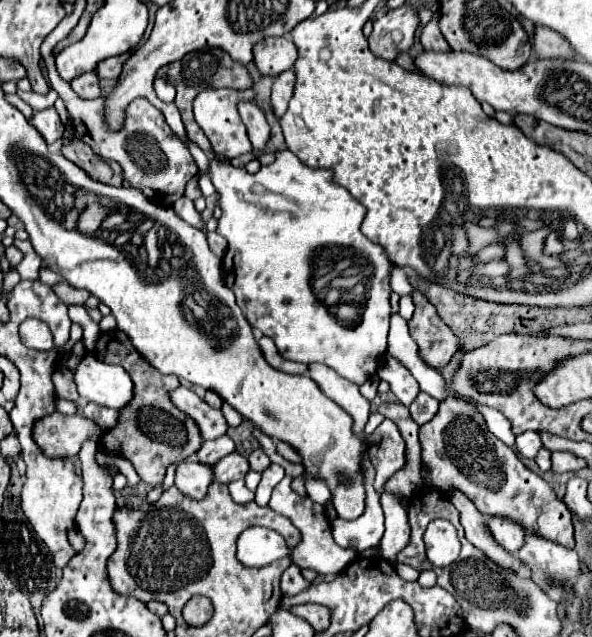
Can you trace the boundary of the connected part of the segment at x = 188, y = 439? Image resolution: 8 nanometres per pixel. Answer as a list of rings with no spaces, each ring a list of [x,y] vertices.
[[[118,329],[100,333],[96,341],[96,357],[106,363],[122,365],[130,373],[130,379],[134,383],[134,397],[122,411],[118,411],[116,427],[104,431],[98,445],[104,453],[126,457],[144,483],[148,483],[150,487],[158,487],[172,463],[184,461],[202,445],[202,437],[194,419],[188,419],[188,415],[182,413],[170,399],[170,391],[174,391],[180,381],[174,375],[162,375],[154,371],[154,367],[150,367],[150,363],[146,363],[146,359],[138,355],[130,339],[126,339],[126,335],[122,335],[122,331]]]

